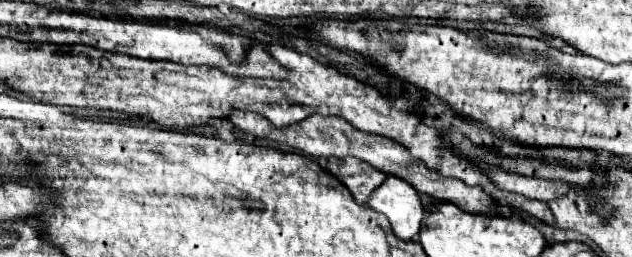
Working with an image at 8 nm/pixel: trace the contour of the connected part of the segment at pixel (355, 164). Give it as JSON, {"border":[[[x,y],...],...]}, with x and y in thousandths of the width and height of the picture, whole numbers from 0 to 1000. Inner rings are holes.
{"border":[[[524,611],[517,626],[517,665],[530,681],[555,743],[562,782],[574,798],[584,790],[584,767],[593,743],[593,728],[600,728],[600,712],[606,712],[606,696],[612,689],[609,673],[597,665],[593,650],[565,611],[543,611],[543,619]]]}

